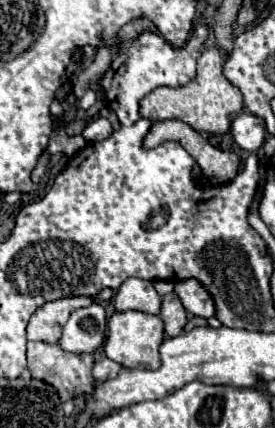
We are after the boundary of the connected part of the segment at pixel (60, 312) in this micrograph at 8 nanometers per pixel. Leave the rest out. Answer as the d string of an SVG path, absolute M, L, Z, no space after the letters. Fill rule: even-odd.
M102 290L98 296L88 298L88 296L74 296L74 298L62 298L44 304L36 314L32 316L28 324L28 340L40 340L48 344L58 344L62 336L62 328L68 322L68 316L84 306L90 306L96 300L110 300L116 294L116 290Z

